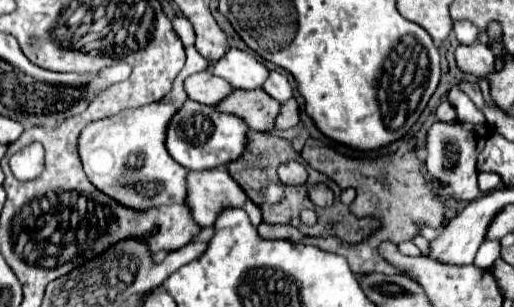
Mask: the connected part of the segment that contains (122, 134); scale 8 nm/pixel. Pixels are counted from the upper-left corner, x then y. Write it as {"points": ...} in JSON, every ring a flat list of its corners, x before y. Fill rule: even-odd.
{"points":[[173,18,171,20,173,30,179,34,185,52,187,62,179,76,173,82,173,90,161,98,161,102,153,102,149,106,139,106,135,110,123,110,121,114,95,120,79,136,79,158,83,162,83,170,93,182,97,190,101,190,105,196,113,198,125,208,131,210,149,210,159,208,167,204,179,204,185,198,185,168,179,166,165,150,165,128,171,120,171,116,177,112,177,108,187,100,187,94,183,90,183,80,195,72,201,72,207,68,207,60,195,50,195,32,191,24,185,18]]}

